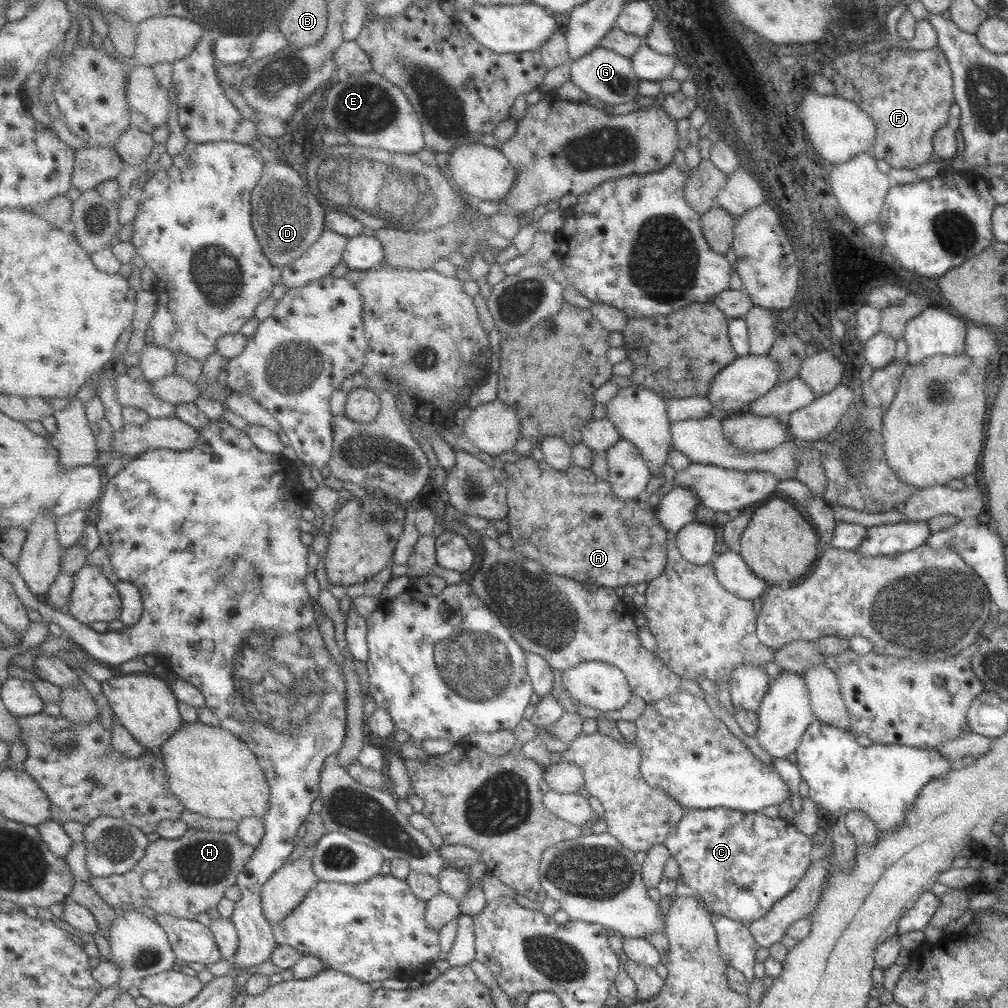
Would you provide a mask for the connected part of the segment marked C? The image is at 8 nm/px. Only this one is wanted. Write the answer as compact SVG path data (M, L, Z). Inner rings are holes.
M716 807L715 809L687 809L680 822L673 826L669 832L668 838L665 839L665 844L672 856L677 860L680 866L680 879L684 884L694 888L700 896L704 899L706 905L704 908L708 909L711 914L716 913L731 918L732 920L743 922L749 925L751 922L762 918L781 898L784 898L802 878L806 875L808 869L812 865L812 838L806 834L798 831L796 827L790 826L782 816L770 818L758 812L740 812L739 810L725 809L724 807Z

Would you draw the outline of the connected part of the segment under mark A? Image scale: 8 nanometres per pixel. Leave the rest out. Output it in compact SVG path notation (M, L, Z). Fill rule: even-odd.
M529 456L520 462L508 463L504 469L512 481L509 492L511 513L508 520L515 548L530 558L543 562L552 574L564 575L584 583L590 580L598 587L615 589L650 583L663 573L667 563L667 540L672 534L664 528L655 513L656 508L646 498L620 500L607 480L599 479L591 468L576 464L571 469L561 471L547 460L535 460ZM624 504L632 504L628 519L622 518Z

